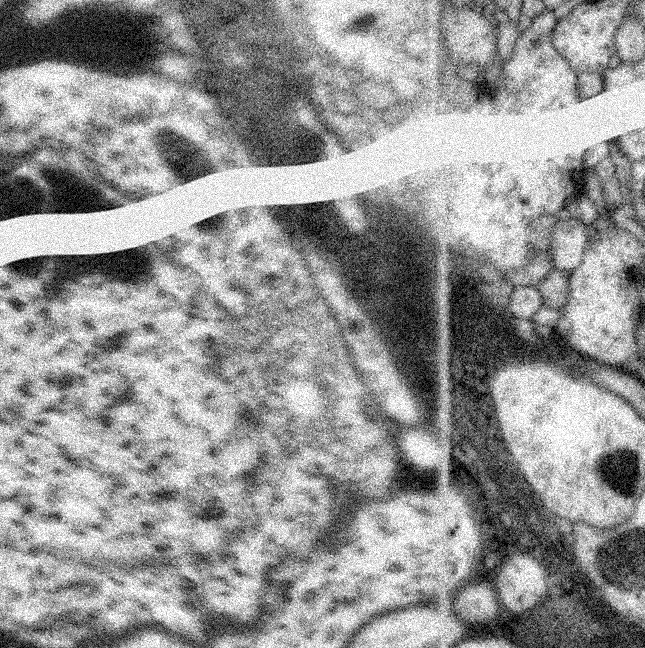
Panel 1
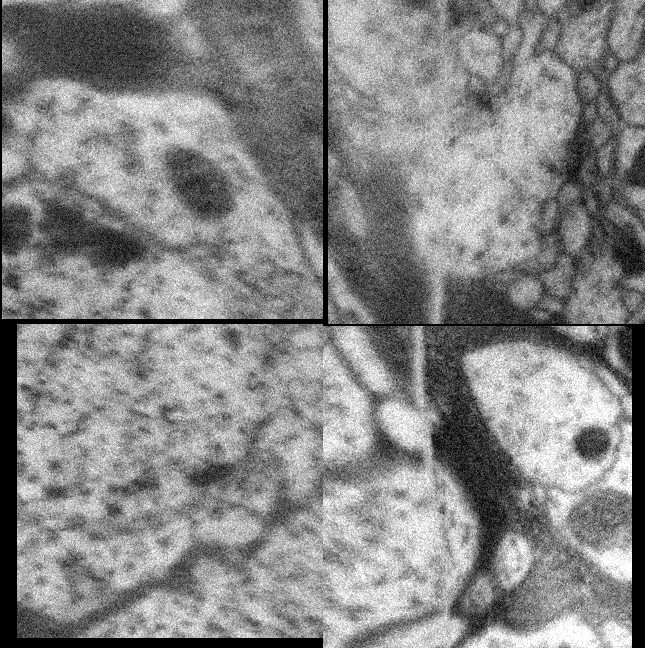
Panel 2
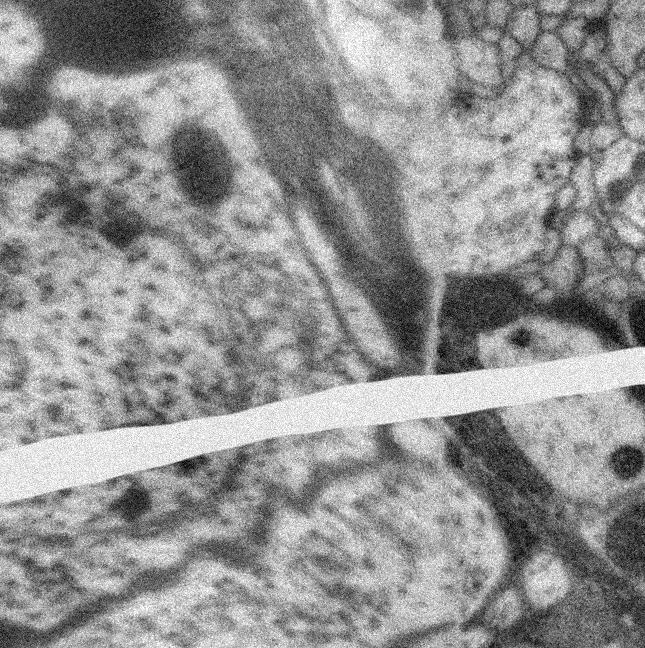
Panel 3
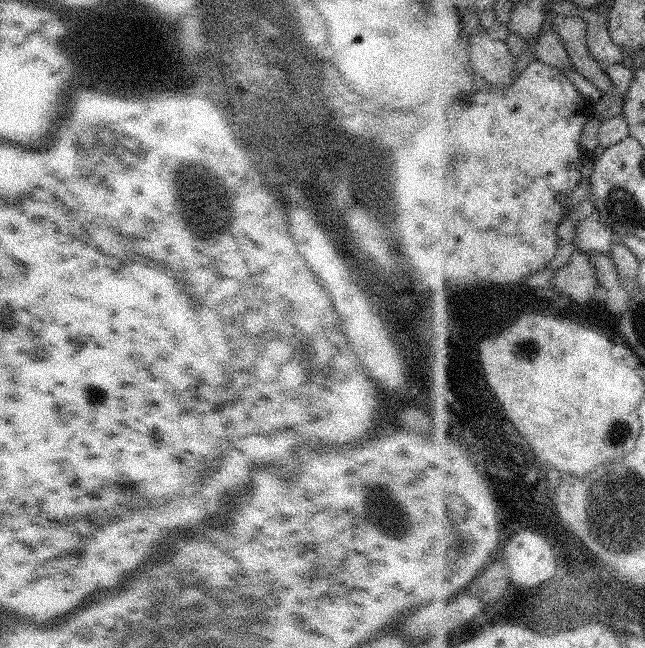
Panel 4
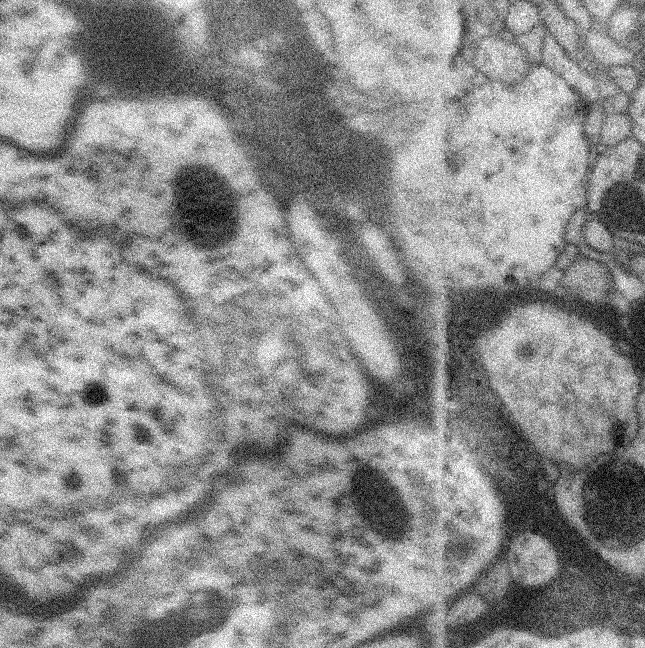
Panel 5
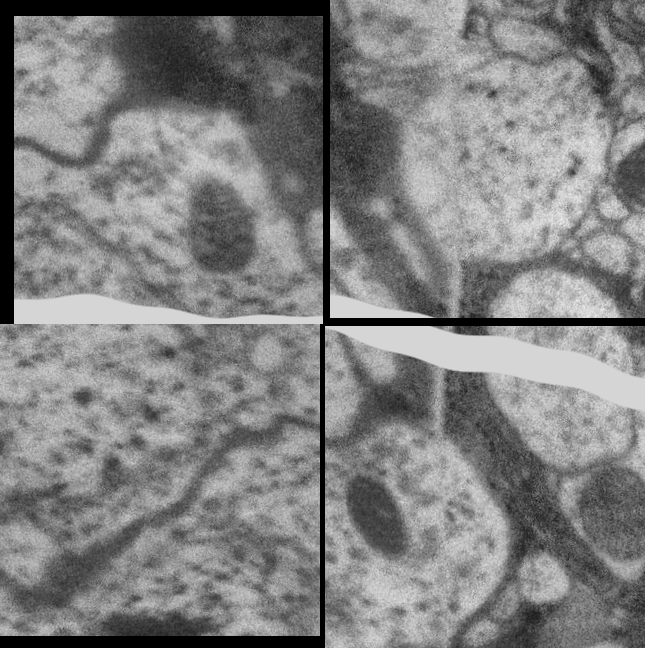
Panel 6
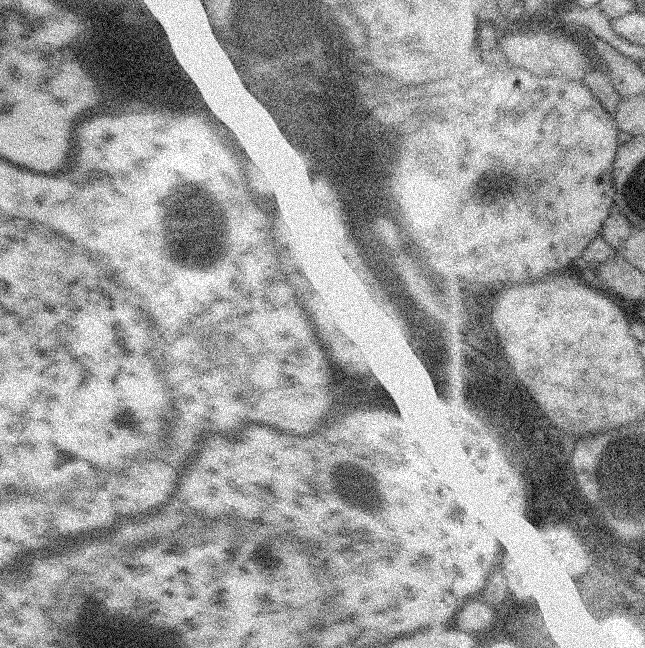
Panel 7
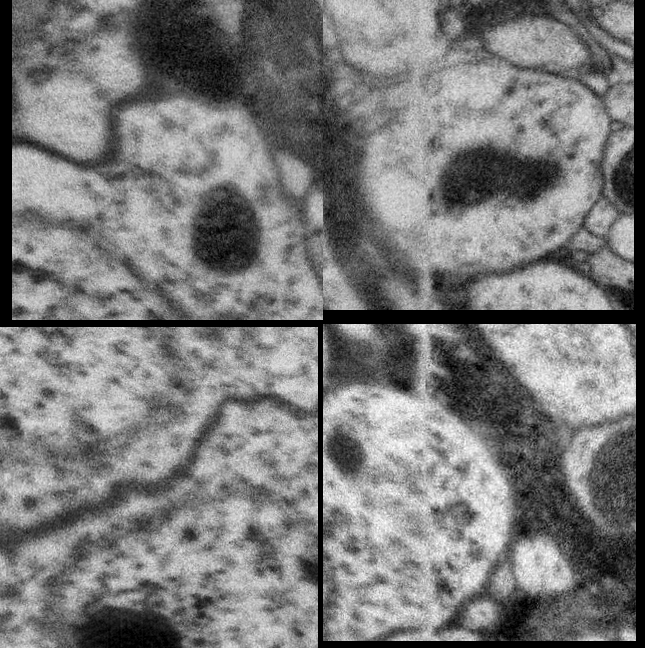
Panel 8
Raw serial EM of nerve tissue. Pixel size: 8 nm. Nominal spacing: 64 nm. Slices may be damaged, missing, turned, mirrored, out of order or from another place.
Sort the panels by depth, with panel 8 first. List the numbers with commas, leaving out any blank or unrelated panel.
8, 7, 6, 5, 4, 3, 2, 1

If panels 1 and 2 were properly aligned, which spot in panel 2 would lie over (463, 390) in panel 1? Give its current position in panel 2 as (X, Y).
(438, 370)

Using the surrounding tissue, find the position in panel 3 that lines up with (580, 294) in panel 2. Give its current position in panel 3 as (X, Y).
(574, 283)

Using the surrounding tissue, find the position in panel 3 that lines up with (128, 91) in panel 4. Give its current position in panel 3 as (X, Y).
(125, 67)

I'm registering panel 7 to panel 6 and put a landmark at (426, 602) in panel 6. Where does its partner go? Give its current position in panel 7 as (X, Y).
(419, 576)

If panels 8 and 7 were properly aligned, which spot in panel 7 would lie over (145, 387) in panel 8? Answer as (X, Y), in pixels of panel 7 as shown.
(119, 411)

